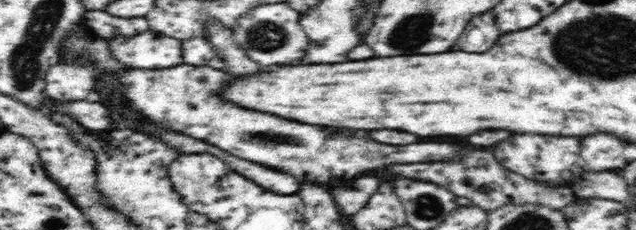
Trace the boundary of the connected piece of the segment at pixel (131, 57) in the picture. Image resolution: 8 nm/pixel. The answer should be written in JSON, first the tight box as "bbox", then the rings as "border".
{"bbox":[110,31,182,70],"border":[[[152,31],[138,34],[134,38],[120,38],[110,42],[114,58],[128,68],[160,70],[178,66],[182,62],[182,42],[176,38],[166,38]]]}

